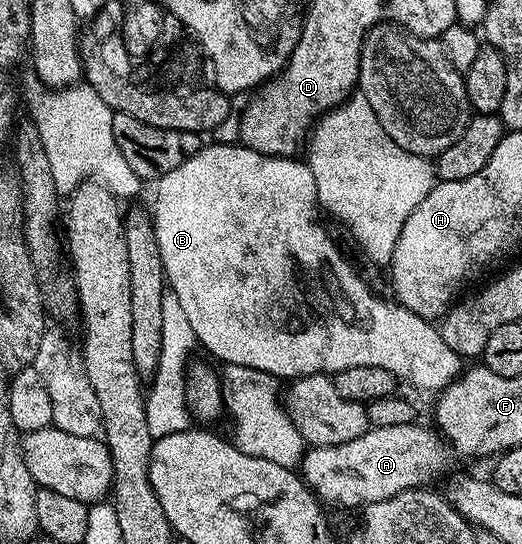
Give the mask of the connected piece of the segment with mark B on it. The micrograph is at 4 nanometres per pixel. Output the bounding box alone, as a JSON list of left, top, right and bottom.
[152,142,460,393]

